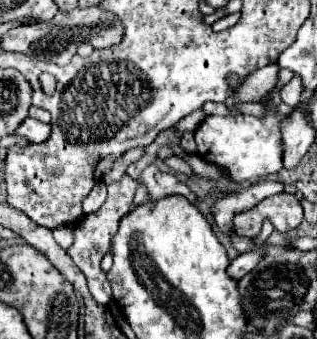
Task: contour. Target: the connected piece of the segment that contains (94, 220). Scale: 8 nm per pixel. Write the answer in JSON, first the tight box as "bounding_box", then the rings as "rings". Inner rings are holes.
{"bounding_box":[67,174,137,304],"rings":[[[125,174],[121,180],[117,180],[117,182],[107,186],[109,196],[107,196],[105,204],[97,212],[93,212],[89,216],[83,216],[75,224],[75,242],[73,242],[73,246],[67,252],[69,252],[71,260],[79,266],[79,270],[85,274],[87,284],[89,284],[89,292],[93,294],[95,302],[99,302],[99,304],[107,304],[111,300],[111,286],[109,286],[109,280],[107,280],[105,272],[101,270],[101,260],[103,260],[103,256],[105,256],[105,252],[107,252],[107,248],[111,244],[113,234],[117,232],[119,220],[125,214],[129,214],[129,210],[131,210],[135,188],[137,188],[137,180],[133,180],[133,178],[129,178]]]}

